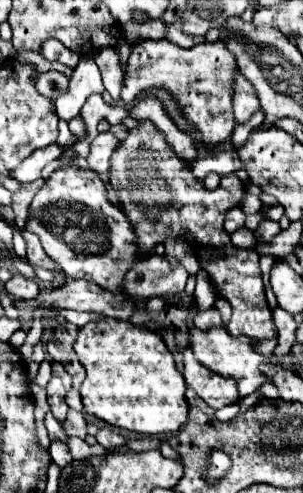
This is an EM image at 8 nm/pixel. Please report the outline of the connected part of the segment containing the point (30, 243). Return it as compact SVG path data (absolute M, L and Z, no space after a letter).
M22 229L22 237L24 237L26 247L28 247L26 257L28 257L28 261L30 261L32 265L40 265L40 267L44 267L44 269L56 269L56 271L60 271L60 267L44 253L44 249L40 247L40 241L38 241L38 237L36 237L34 233L28 233L26 229Z

